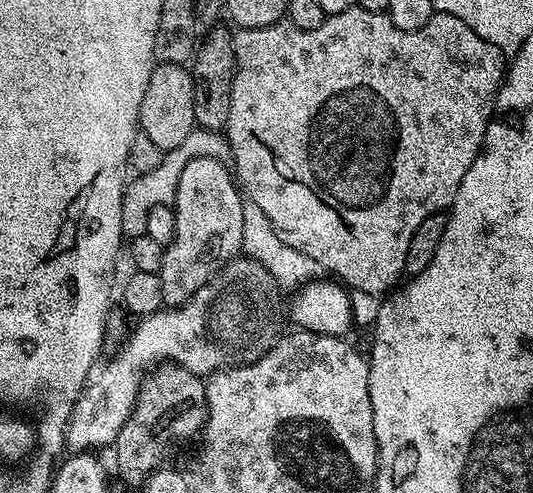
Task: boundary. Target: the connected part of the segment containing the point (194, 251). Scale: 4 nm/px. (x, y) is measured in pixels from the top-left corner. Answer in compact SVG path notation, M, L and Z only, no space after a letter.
M209 155L201 157L194 157L192 161L187 161L185 167L181 171L181 175L177 179L175 184L175 195L173 198L173 220L170 222L169 228L171 228L171 242L166 242L163 250L163 258L161 259L161 267L158 271L158 279L161 283L161 295L163 296L163 305L167 307L178 307L183 304L184 301L188 301L195 292L200 289L204 283L211 280L211 277L217 270L230 258L236 251L241 237L243 235L243 213L241 211L243 205L245 206L244 198L241 196L240 190L237 188L236 182L233 180L232 174L229 172L228 166L222 165L219 161L213 161L209 158Z

